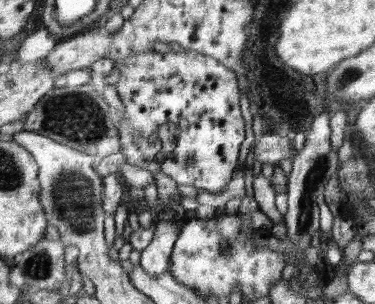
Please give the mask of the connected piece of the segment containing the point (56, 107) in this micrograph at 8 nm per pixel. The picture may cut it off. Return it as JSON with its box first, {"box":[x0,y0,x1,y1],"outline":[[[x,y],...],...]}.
{"box":[23,84,123,156],"outline":[[[91,84],[54,87],[37,103],[35,110],[26,116],[23,130],[44,134],[67,146],[73,146],[73,142],[81,142],[81,144],[85,144],[85,152],[87,152],[87,148],[91,148],[91,152],[95,148],[103,156],[109,156],[113,152],[123,150],[117,119],[109,115],[109,104]]]}

